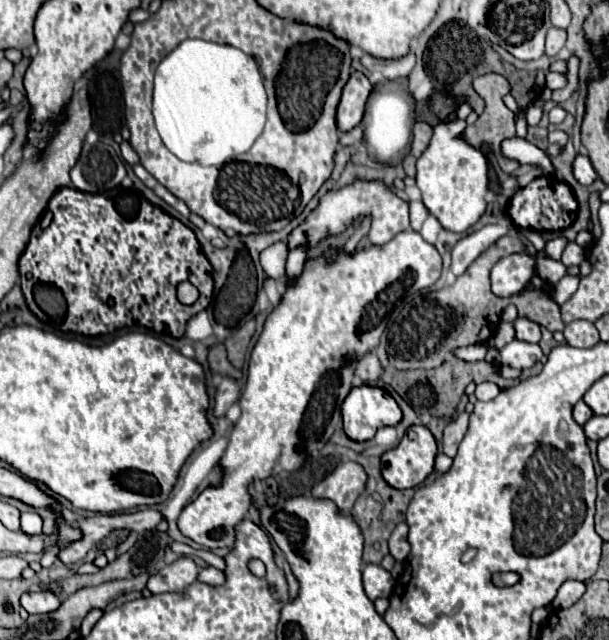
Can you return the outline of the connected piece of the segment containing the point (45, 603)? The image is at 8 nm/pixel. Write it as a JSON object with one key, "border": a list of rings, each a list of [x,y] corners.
{"border":[[[26,592],[22,594],[22,606],[28,610],[28,614],[48,614],[58,610],[62,604],[62,598],[54,592]]]}

